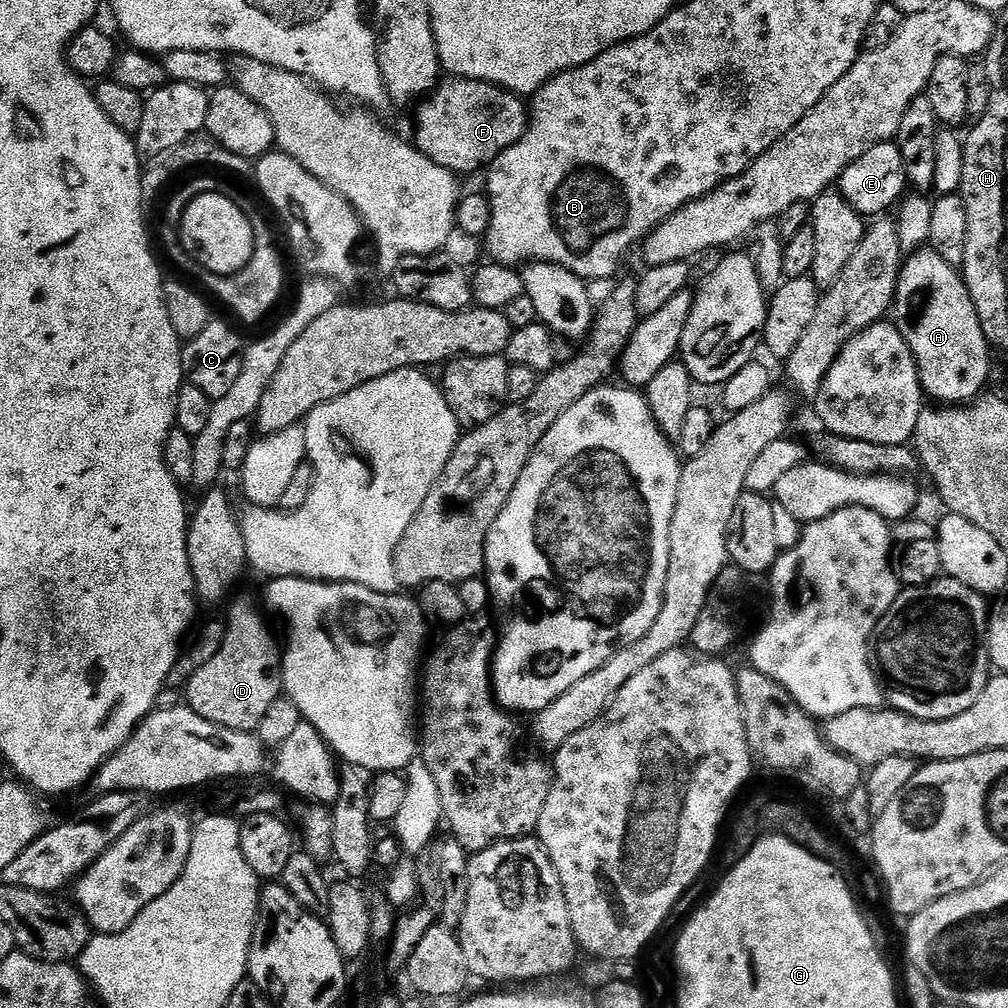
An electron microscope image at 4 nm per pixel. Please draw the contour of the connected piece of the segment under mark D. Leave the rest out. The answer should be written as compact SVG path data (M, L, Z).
M234 600L227 605L228 620L224 624L222 646L218 654L214 654L214 658L188 680L186 704L194 714L218 726L255 733L262 718L266 718L266 710L270 710L270 706L282 696L280 648L263 614L248 600Z

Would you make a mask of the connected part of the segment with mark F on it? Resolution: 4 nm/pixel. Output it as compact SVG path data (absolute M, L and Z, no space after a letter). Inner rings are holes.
M453 75L441 79L414 111L417 150L430 162L457 174L487 169L502 150L520 141L530 115L529 105L516 93L490 82Z

